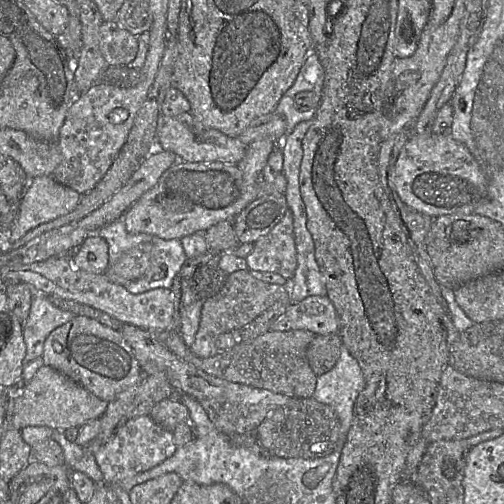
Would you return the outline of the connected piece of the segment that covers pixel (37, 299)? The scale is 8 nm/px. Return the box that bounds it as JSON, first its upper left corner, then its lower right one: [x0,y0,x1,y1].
[22,293,75,366]

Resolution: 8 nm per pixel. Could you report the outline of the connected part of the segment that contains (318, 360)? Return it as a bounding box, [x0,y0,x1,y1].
[307,333,343,376]

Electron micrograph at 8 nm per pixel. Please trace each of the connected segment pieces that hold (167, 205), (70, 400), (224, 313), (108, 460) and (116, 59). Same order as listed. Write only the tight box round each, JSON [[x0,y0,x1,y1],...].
[[123,160,287,239],[6,365,108,431],[189,269,289,358],[93,415,176,486],[99,21,138,65]]

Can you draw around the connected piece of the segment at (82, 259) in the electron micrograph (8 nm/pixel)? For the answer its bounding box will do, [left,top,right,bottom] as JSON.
[72,236,108,273]

